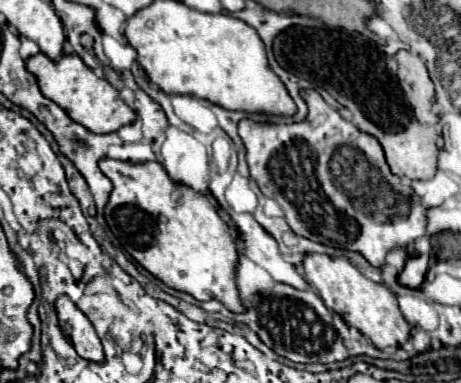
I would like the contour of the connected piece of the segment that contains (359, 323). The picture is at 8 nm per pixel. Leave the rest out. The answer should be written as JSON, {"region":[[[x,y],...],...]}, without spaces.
{"region":[[[306,254],[302,266],[306,282],[316,288],[324,304],[340,314],[348,326],[360,330],[366,338],[370,338],[376,348],[402,346],[408,340],[410,326],[398,308],[396,296],[384,284],[376,284],[364,278],[346,258],[328,254]]]}

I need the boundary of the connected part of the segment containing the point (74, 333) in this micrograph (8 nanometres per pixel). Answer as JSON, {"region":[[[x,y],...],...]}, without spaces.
{"region":[[[60,296],[56,300],[56,310],[58,310],[62,332],[70,338],[76,352],[84,360],[102,364],[104,362],[102,344],[94,332],[94,326],[90,324],[90,320],[72,304],[72,300],[68,296]]]}

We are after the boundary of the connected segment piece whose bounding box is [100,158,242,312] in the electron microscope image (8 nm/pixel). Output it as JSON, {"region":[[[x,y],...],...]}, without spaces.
{"region":[[[112,158],[100,160],[100,170],[112,180],[114,188],[110,192],[110,200],[104,208],[106,224],[114,232],[114,236],[120,240],[122,248],[140,264],[144,266],[152,276],[162,280],[166,286],[186,292],[194,296],[196,300],[220,300],[228,310],[238,312],[242,310],[242,302],[238,296],[238,288],[234,282],[234,270],[238,260],[238,250],[228,236],[228,226],[220,218],[218,210],[208,202],[208,198],[200,192],[194,192],[192,188],[184,184],[176,184],[168,178],[168,172],[162,168],[160,162],[120,162]]]}

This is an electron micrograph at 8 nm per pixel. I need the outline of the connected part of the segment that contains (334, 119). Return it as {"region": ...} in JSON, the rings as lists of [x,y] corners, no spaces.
{"region":[[[302,90],[300,94],[304,102],[308,102],[308,114],[302,122],[268,124],[244,118],[238,124],[238,134],[246,146],[250,176],[256,180],[264,196],[280,204],[286,222],[298,236],[326,246],[360,252],[372,266],[382,266],[392,248],[404,248],[424,234],[426,208],[418,196],[408,186],[402,186],[400,178],[390,172],[382,146],[372,134],[358,130],[352,122],[344,120],[316,90]]]}

